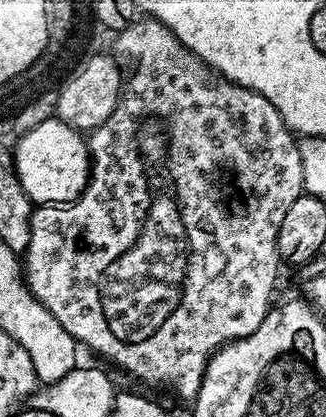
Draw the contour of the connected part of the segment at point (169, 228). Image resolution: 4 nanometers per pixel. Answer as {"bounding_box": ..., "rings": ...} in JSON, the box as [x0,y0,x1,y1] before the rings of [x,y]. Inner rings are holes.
{"bounding_box":[23,16,305,400],"rings":[[[141,16],[114,38],[117,39],[113,42],[112,53],[126,67],[133,66],[133,75],[124,79],[117,107],[111,112],[111,116],[107,116],[105,123],[96,126],[88,135],[91,169],[85,191],[73,202],[41,204],[34,209],[31,216],[31,240],[23,252],[23,277],[29,285],[29,291],[40,300],[43,308],[47,308],[47,312],[51,312],[51,316],[55,316],[55,320],[59,320],[59,324],[63,324],[63,328],[67,328],[67,332],[84,349],[86,346],[87,349],[94,350],[99,357],[114,362],[119,369],[126,370],[145,382],[170,386],[179,397],[193,400],[203,384],[205,369],[213,355],[227,343],[251,336],[251,332],[255,332],[255,328],[259,328],[259,324],[263,324],[263,320],[269,315],[274,301],[273,289],[277,286],[279,224],[283,224],[291,204],[299,200],[305,189],[303,160],[299,160],[298,139],[281,119],[277,109],[263,95],[218,76],[196,54],[192,54],[162,22]],[[216,166],[226,166],[233,170],[237,186],[245,197],[245,214],[233,215],[229,211],[220,188],[213,183],[213,169]],[[140,246],[145,254],[161,254],[162,266],[113,266],[129,249],[137,250]]]}

